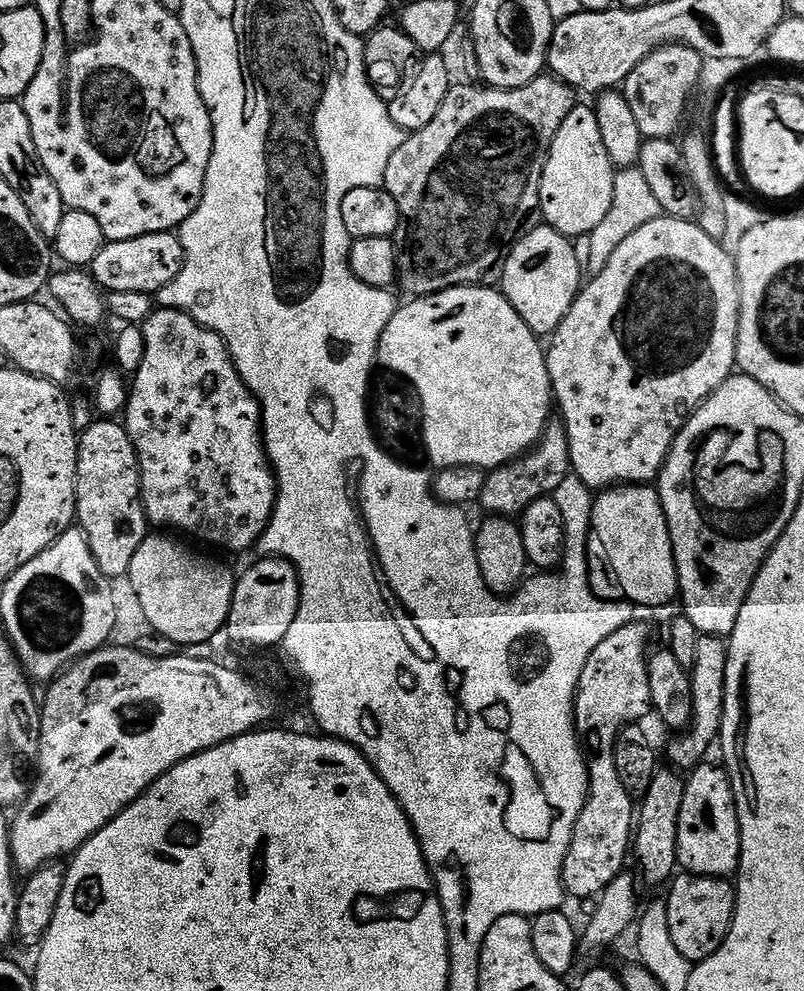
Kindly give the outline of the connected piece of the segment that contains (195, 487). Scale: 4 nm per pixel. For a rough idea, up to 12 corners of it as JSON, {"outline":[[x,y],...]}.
{"outline":[[153,307],[122,423],[149,525],[240,552],[276,501],[224,340]]}

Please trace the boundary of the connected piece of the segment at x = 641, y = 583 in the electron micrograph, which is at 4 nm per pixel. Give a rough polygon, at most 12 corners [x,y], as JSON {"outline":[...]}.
{"outline":[[651,483],[595,493],[591,535],[623,599],[660,608],[680,587]]}

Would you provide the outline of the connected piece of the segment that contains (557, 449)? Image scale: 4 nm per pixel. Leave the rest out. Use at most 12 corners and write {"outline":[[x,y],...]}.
{"outline":[[559,422],[487,469],[478,504],[515,517],[570,475]]}

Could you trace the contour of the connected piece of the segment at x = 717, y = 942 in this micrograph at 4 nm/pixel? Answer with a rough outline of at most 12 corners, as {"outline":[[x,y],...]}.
{"outline":[[723,876],[671,877],[662,900],[682,958],[722,946],[736,905]]}

